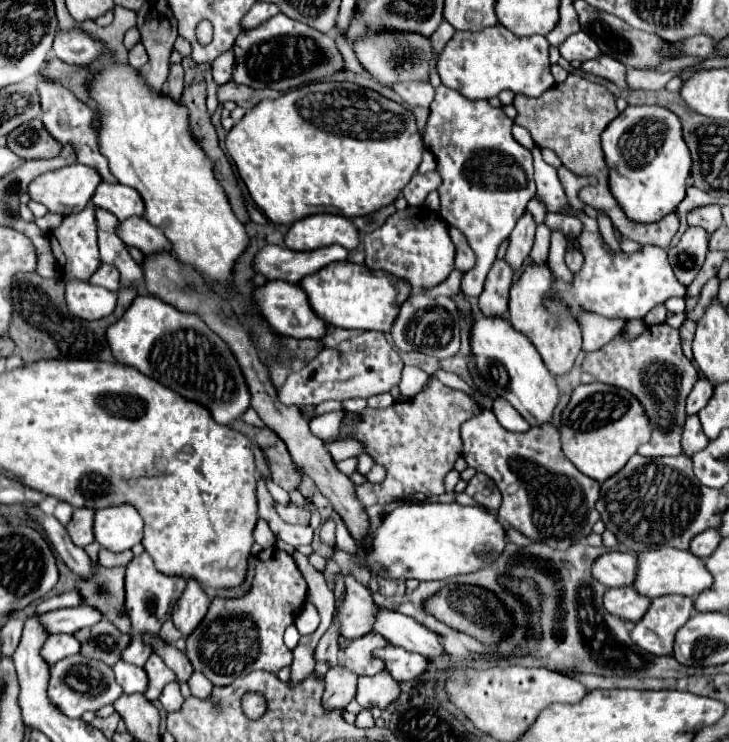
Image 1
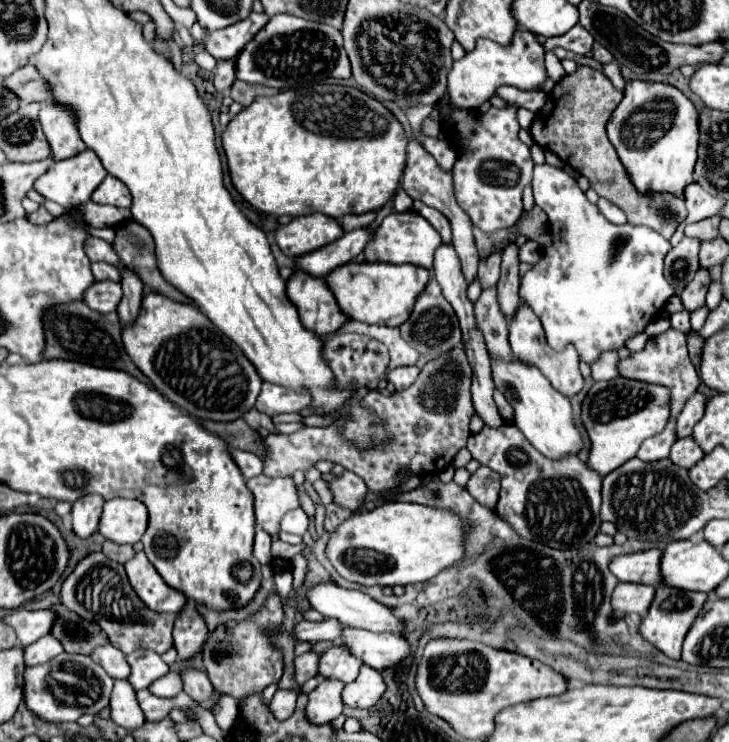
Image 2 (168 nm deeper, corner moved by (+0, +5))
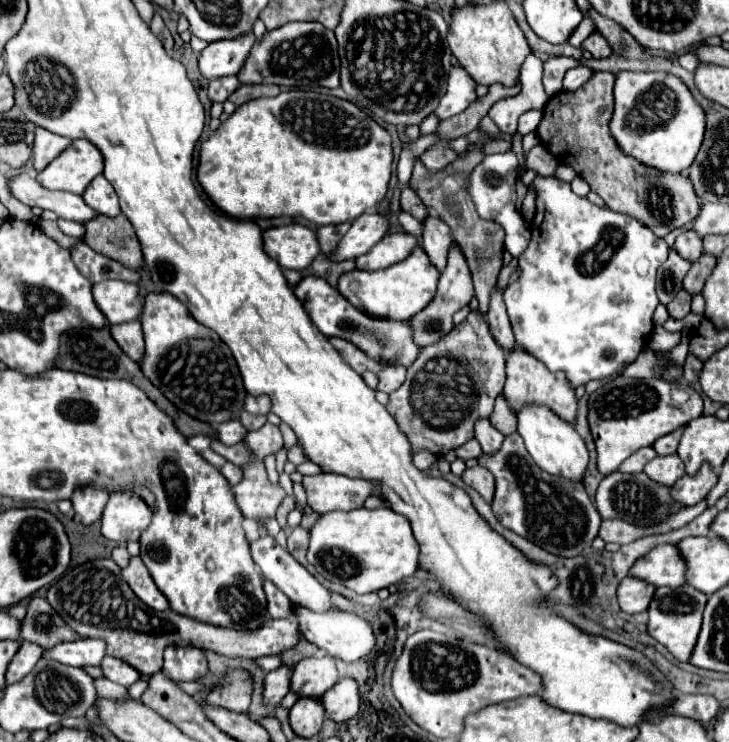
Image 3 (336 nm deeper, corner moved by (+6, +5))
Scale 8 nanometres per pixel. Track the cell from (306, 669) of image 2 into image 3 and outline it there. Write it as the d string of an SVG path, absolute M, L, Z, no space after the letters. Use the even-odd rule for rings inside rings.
M285 666L269 672L263 682L263 704L267 706L279 704L283 696L289 692L289 678L291 678L291 670Z

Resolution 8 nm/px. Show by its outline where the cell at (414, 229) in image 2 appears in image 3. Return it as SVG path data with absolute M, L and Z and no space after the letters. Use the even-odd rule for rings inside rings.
M387 234L377 246L355 260L357 270L383 270L399 260L405 260L417 246L417 238L403 234Z

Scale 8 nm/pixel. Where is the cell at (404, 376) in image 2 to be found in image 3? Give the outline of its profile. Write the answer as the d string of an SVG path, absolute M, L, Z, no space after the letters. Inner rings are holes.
M387 364L387 366L381 368L379 374L377 374L377 378L379 378L377 390L387 392L387 394L395 392L395 390L403 384L403 380L405 380L405 372L407 372L407 370L405 370L403 366L399 366L399 364Z

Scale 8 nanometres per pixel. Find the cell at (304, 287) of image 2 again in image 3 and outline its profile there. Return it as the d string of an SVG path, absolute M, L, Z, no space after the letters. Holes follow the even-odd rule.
M307 276L301 280L301 284L295 286L295 296L303 302L305 310L309 312L313 324L325 334L325 336L337 336L345 338L347 342L355 344L361 352L365 352L373 360L381 362L397 362L405 368L413 364L413 360L419 356L417 344L413 344L413 328L409 328L407 322L395 322L385 318L373 318L367 312L361 312L359 308L353 308L353 304L345 302L341 292L327 284L323 278Z

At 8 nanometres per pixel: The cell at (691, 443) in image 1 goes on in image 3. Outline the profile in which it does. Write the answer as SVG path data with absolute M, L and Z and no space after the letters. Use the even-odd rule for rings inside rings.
M671 454L671 456L657 456L655 460L651 460L645 470L643 470L651 480L655 480L657 484L665 484L665 486L673 486L675 480L679 480L685 474L685 466L681 462L679 456Z

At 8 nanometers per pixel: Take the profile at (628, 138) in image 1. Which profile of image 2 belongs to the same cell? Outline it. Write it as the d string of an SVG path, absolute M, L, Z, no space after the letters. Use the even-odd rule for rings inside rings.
M631 80L625 86L621 104L607 122L607 134L615 146L623 168L641 194L671 192L681 196L685 186L693 182L697 160L697 110L683 92L661 82Z

